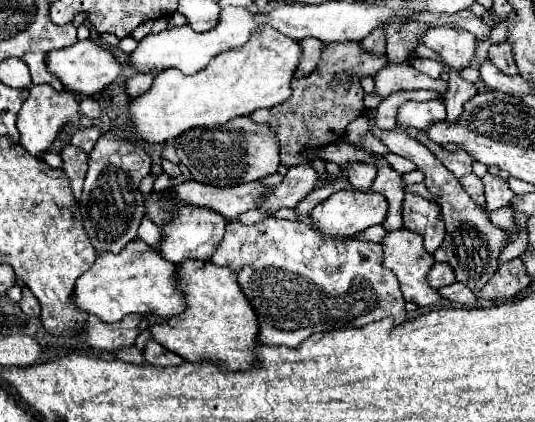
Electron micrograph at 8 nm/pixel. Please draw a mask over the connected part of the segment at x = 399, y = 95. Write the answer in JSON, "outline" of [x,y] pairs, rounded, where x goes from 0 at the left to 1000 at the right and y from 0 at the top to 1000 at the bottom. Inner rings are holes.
{"outline":[[[740,216],[729,230],[721,230],[707,254],[703,254],[703,301],[718,306],[718,310],[733,310],[740,301],[740,263],[744,254],[763,239],[763,235],[778,235],[778,239],[793,239],[793,235],[815,235],[819,220],[815,216]]]}

